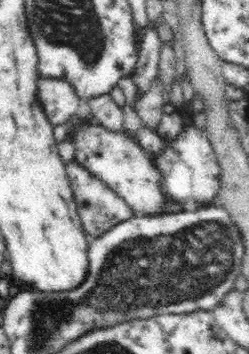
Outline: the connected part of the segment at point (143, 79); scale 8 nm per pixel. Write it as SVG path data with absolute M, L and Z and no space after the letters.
M144 28L142 42L138 47L138 60L131 73L131 79L137 85L138 97L151 89L158 75L160 49L159 33L153 28Z

